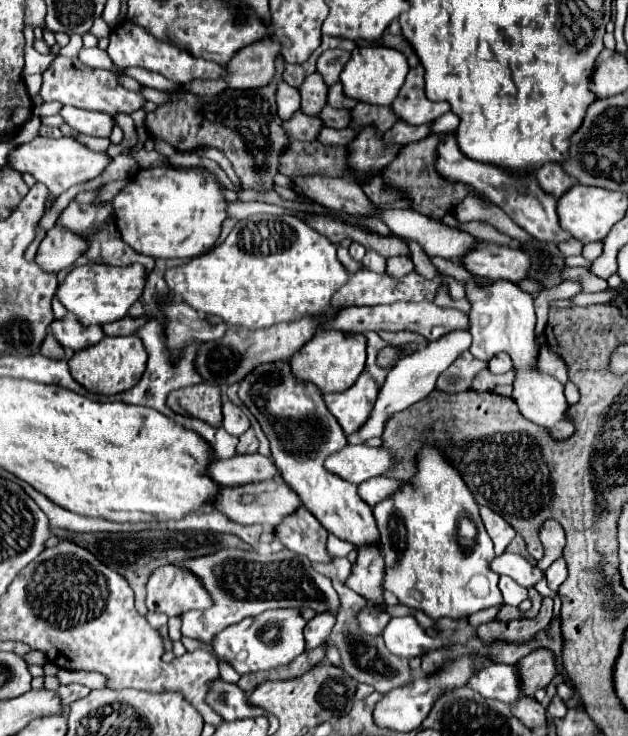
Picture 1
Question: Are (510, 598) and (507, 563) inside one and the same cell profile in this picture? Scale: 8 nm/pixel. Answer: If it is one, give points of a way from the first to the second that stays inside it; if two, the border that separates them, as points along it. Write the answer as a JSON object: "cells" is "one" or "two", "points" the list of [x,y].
{"cells":"two","points":[[500,576],[506,575],[512,577],[519,585],[521,585],[521,587],[526,587],[528,590]]}

